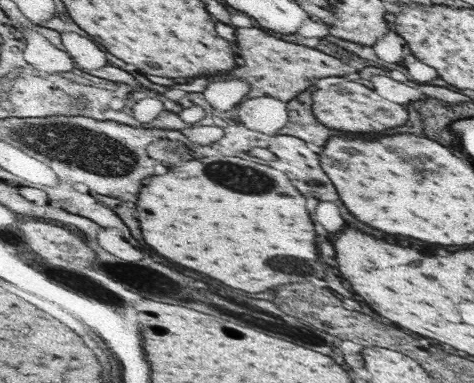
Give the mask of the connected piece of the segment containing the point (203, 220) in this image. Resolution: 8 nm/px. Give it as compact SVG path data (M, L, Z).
M258 158L253 161L254 169L266 171L272 181L272 187L266 193L238 193L214 183L206 175L196 177L196 159L186 165L172 167L166 175L154 175L150 183L140 189L136 201L144 241L162 257L248 293L262 293L286 283L318 281L320 259L316 255L316 231L304 197L290 185L284 171L274 169L267 163L261 164Z

